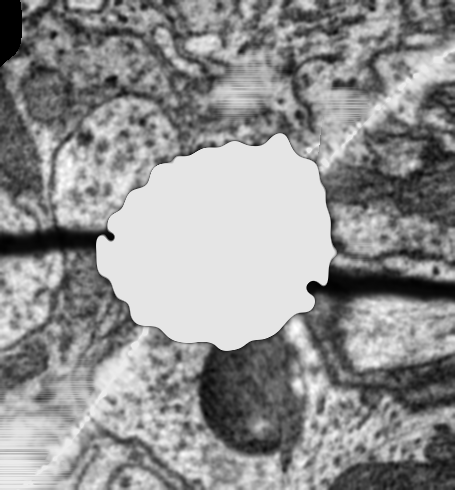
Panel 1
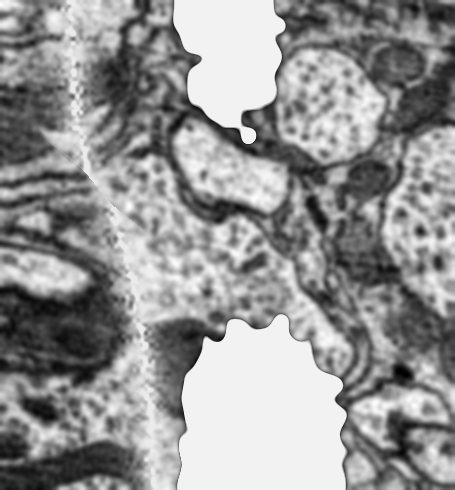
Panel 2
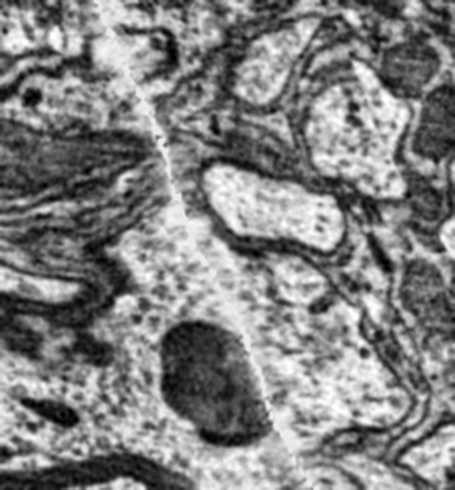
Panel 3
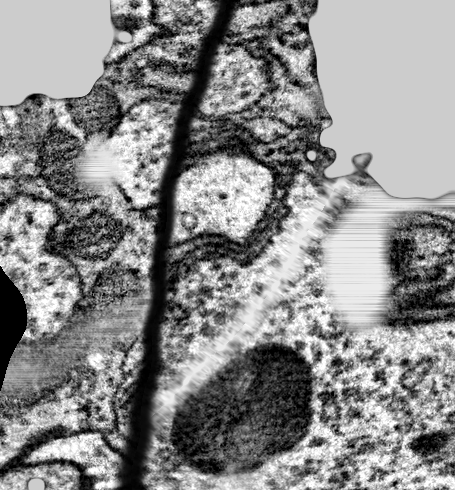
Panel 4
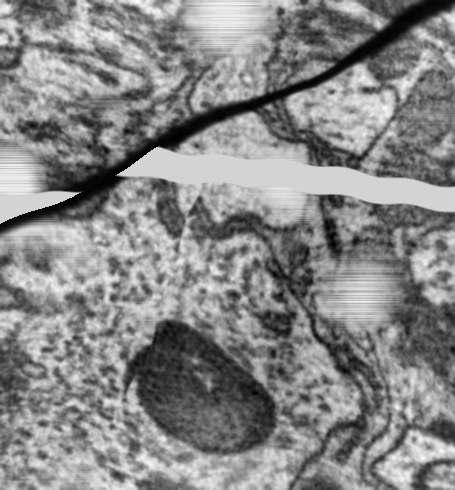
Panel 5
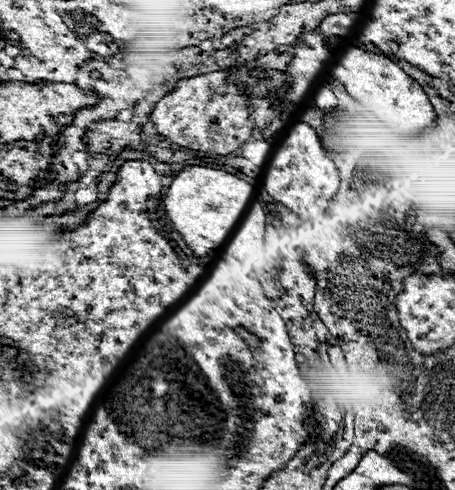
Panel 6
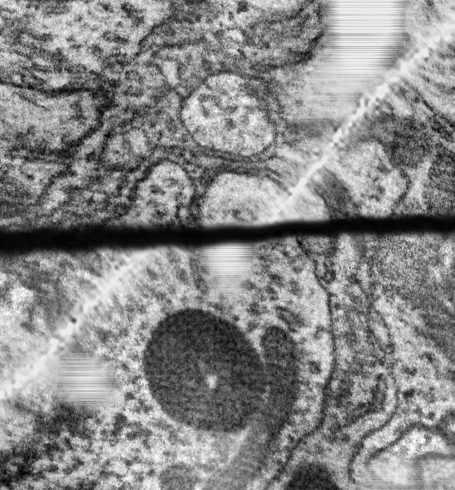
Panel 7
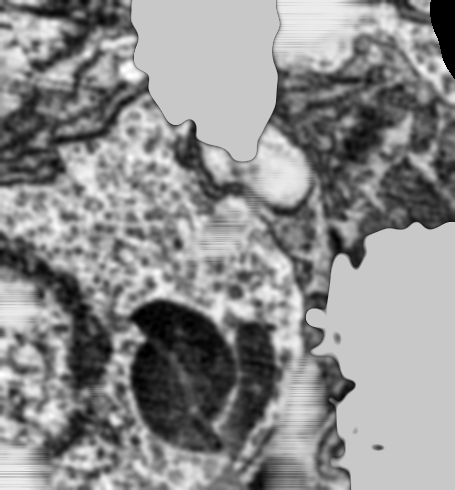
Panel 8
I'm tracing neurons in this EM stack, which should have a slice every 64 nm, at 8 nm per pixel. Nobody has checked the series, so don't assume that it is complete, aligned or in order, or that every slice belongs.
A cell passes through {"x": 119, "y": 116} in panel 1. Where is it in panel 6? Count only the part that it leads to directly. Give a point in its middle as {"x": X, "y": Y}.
{"x": 291, "y": 163}

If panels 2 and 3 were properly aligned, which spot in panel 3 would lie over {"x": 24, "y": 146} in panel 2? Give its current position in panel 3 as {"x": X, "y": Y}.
{"x": 31, "y": 176}

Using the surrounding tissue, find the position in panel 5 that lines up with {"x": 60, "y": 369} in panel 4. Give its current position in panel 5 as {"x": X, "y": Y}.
{"x": 426, "y": 347}

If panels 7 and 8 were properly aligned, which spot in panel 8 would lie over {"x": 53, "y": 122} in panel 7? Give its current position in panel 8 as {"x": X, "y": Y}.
{"x": 50, "y": 41}

